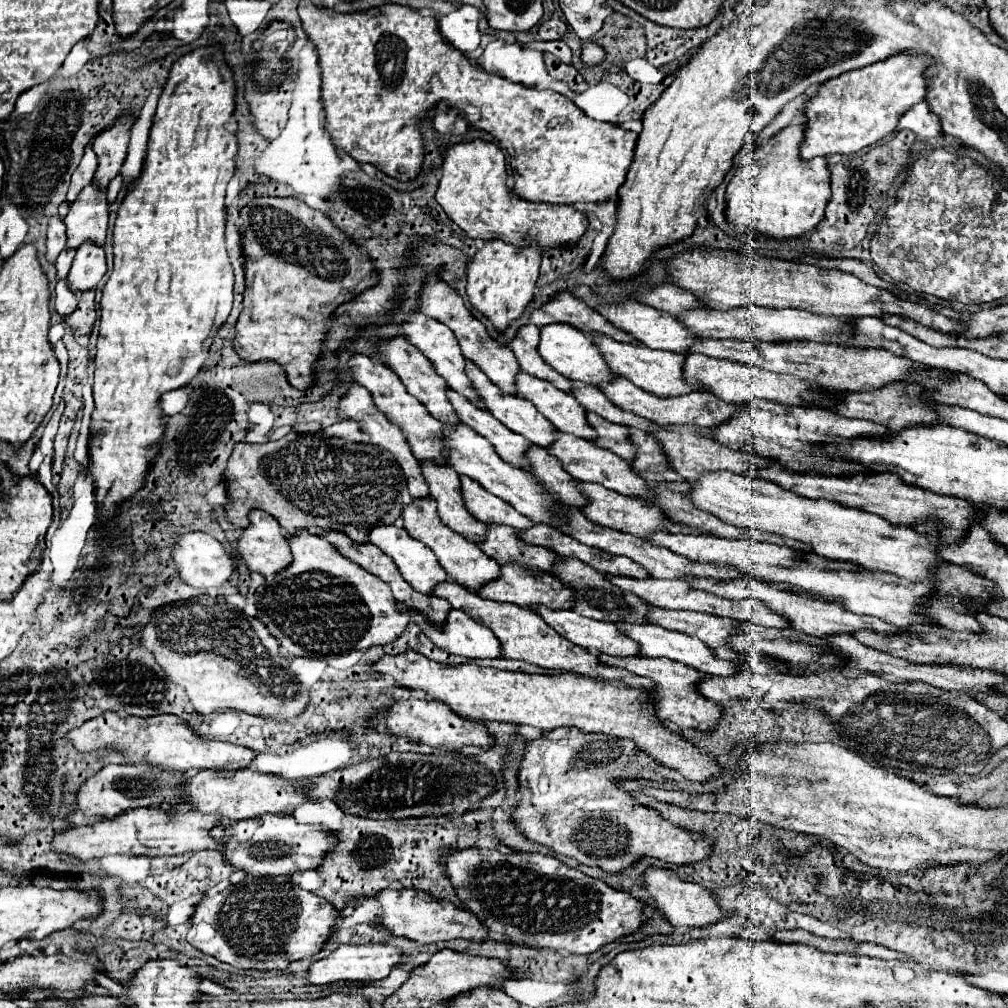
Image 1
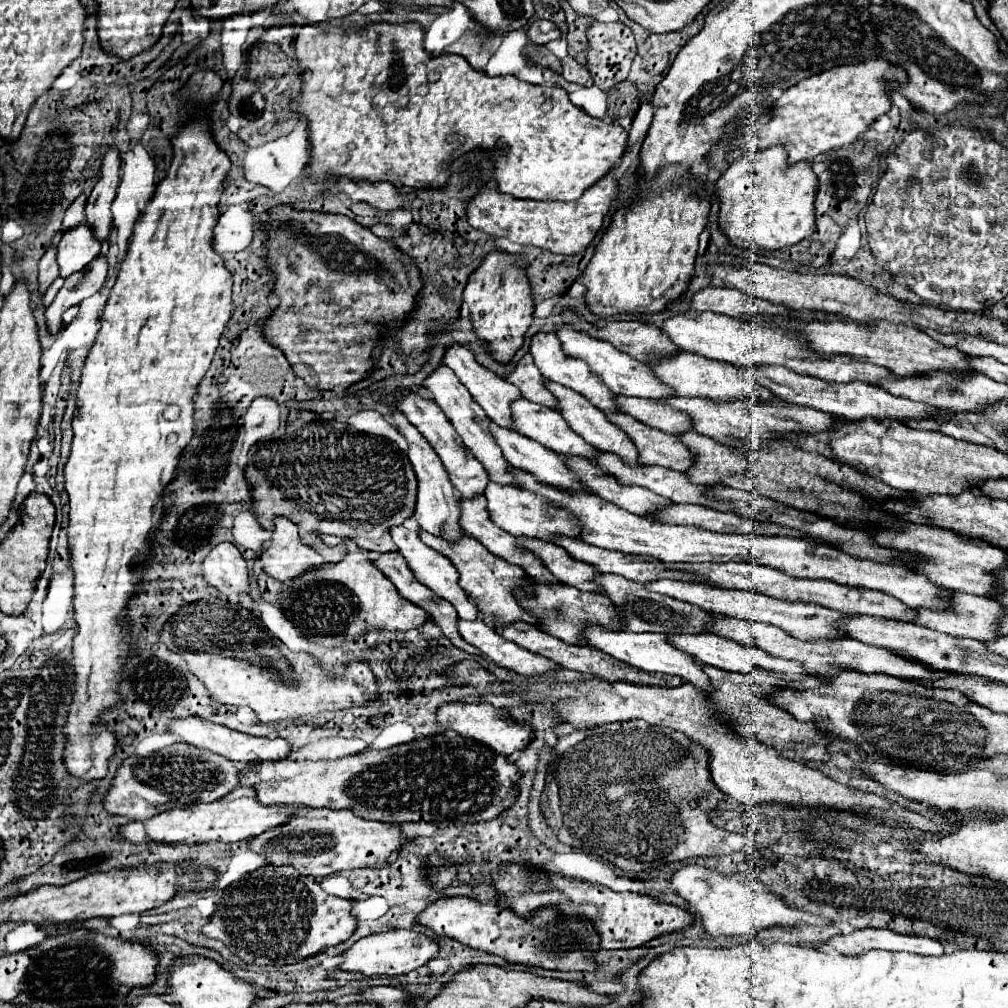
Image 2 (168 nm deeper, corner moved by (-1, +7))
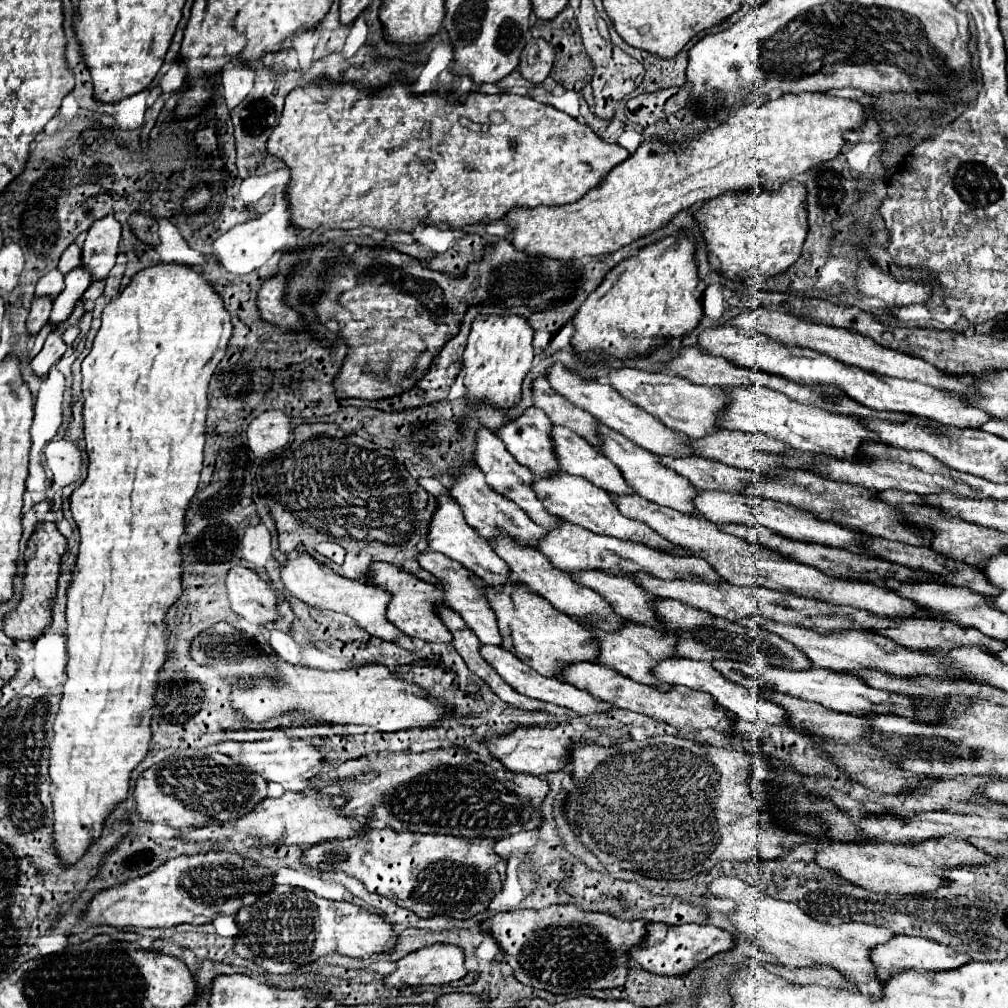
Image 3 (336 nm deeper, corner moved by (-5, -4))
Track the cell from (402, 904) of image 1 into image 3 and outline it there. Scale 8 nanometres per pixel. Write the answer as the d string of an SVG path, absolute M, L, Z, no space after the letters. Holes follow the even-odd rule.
M551 905L541 911L525 909L525 911L509 911L509 913L497 913L495 917L487 919L483 923L483 929L489 931L499 947L503 949L505 957L515 957L515 977L523 985L545 989L555 995L573 995L579 989L615 989L621 987L627 979L629 965L627 959L623 959L621 947L609 947L609 943L629 943L629 949L639 945L645 937L647 923L645 921L621 921L617 917L605 915L605 913L589 913L581 911L575 905Z

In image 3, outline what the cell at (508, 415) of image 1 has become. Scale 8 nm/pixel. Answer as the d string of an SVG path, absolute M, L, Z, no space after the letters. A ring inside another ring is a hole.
M553 427L553 447L555 447L555 455L557 455L557 461L561 465L561 469L569 475L579 475L579 477L585 477L587 481L591 481L595 487L607 491L607 493L613 493L613 495L633 495L635 491L627 485L627 481L623 479L621 471L601 453L597 451L593 445L589 445L583 437L579 437L577 433L573 431L567 431L565 427Z

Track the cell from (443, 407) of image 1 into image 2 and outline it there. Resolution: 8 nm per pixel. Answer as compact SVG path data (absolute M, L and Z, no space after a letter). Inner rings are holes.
M441 364L437 370L433 370L425 380L423 380L423 388L431 394L431 398L441 406L441 410L445 412L445 416L449 418L449 422L453 424L455 432L461 436L463 444L473 452L473 456L485 466L489 478L497 484L513 484L513 476L507 474L507 460L503 458L501 450L497 448L495 440L489 436L489 418L485 416L483 408L473 400L473 396L469 394L469 390L457 380L457 376L453 374L453 370L449 370L445 364Z

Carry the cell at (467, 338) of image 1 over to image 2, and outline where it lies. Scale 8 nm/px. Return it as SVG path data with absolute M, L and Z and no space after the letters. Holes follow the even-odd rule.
M525 354L513 368L513 372L505 378L507 382L515 384L521 390L521 396L525 396L527 400L533 400L537 404L545 404L549 408L557 408L553 396L549 396L547 388L541 386L541 374L537 372L533 358L529 354Z

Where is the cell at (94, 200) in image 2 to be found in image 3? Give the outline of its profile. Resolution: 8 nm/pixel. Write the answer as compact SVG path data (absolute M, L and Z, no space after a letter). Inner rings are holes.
M113 215L93 223L81 249L81 265L91 273L93 281L103 281L115 265L117 247L121 241L121 225Z

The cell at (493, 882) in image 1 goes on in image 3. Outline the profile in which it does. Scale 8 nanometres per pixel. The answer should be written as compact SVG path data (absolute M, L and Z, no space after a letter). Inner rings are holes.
M649 923L647 935L643 939L641 947L635 947L629 953L629 959L639 963L643 969L657 973L657 975L671 975L671 977L683 977L691 969L695 969L699 963L711 959L713 955L727 953L735 947L735 937L719 927L713 925L681 925L681 927L665 927L663 923Z

